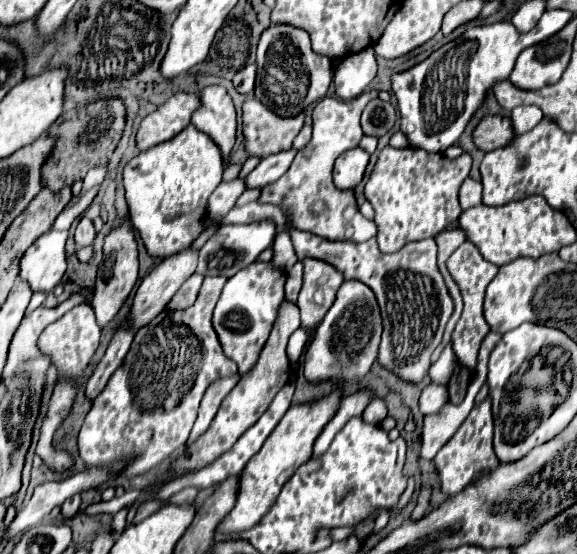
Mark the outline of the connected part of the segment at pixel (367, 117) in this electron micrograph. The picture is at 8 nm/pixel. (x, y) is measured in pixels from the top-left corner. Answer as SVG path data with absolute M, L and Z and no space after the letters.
M376 98L362 112L362 130L366 136L380 138L396 126L396 120L398 116L396 116L394 106Z

